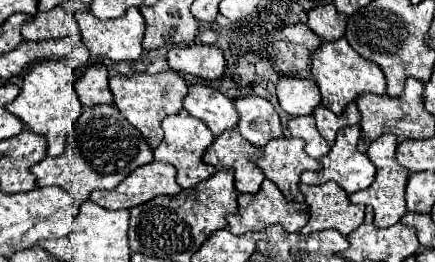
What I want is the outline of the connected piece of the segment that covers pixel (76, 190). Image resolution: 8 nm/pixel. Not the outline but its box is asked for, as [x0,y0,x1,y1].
[32,104,152,202]

